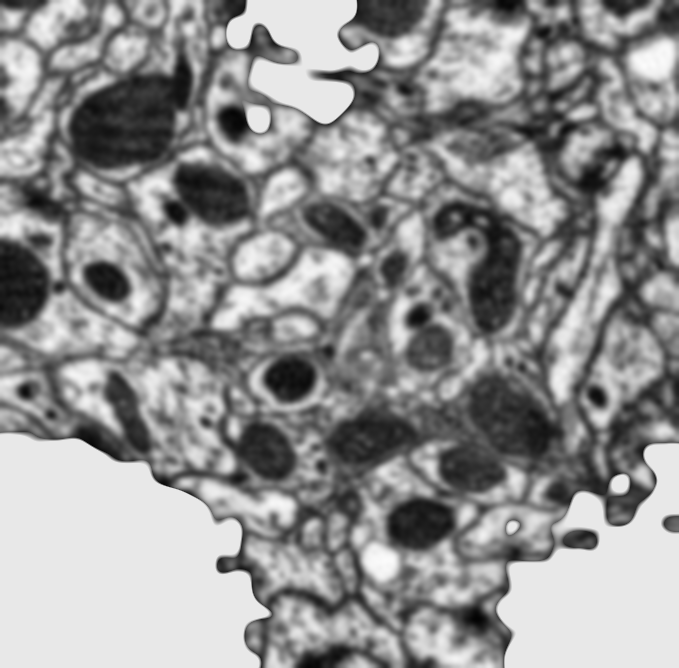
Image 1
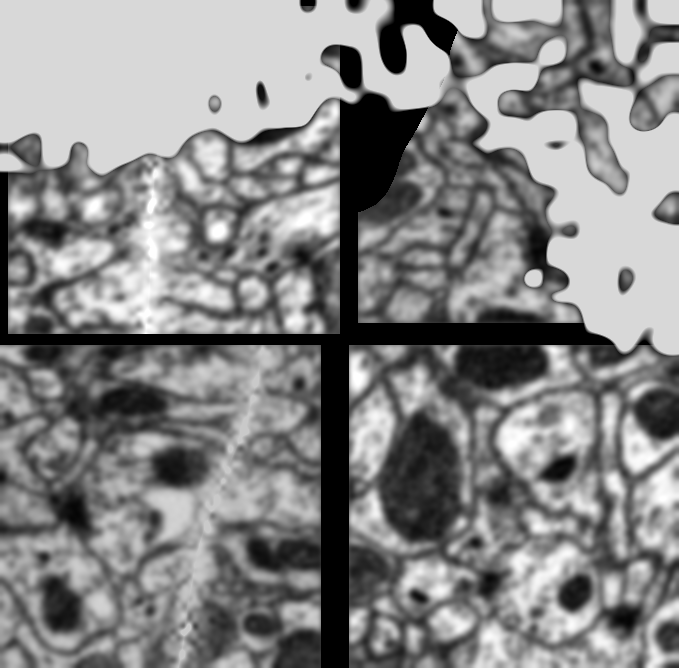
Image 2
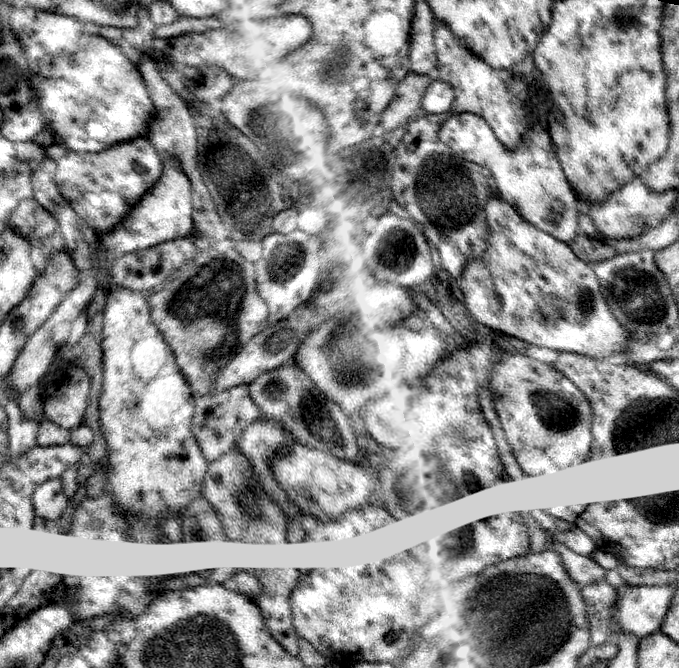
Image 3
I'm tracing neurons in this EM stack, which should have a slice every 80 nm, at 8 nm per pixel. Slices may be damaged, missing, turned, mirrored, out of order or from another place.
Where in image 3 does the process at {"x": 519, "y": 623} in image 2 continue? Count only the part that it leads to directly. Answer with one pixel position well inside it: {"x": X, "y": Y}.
{"x": 544, "y": 416}

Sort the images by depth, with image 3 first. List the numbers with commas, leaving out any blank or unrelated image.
3, 1, 2

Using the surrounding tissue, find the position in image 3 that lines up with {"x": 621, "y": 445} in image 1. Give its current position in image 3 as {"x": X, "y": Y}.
{"x": 124, "y": 115}

